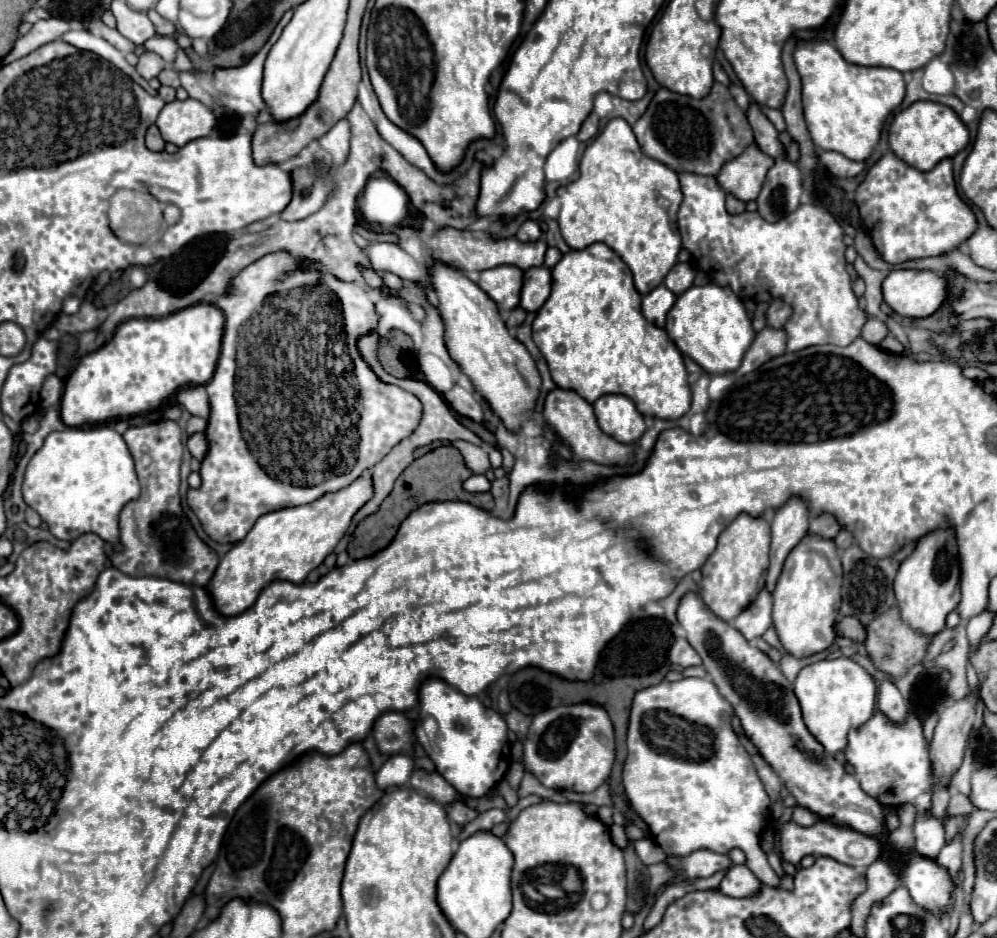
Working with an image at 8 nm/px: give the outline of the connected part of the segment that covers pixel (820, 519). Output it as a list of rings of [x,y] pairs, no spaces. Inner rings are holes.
[[[820,514],[820,516],[814,516],[810,520],[810,530],[808,532],[824,536],[824,538],[834,538],[840,530],[842,530],[842,526],[838,524],[838,520],[834,520],[834,516]]]

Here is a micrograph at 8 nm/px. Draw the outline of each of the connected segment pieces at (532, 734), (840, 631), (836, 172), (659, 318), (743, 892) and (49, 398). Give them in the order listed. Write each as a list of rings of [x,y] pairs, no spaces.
[[[570,704],[548,708],[534,716],[524,742],[524,768],[546,788],[592,792],[608,780],[614,764],[614,728],[608,712],[598,704]]]
[[[842,616],[842,618],[838,618],[834,630],[836,630],[838,636],[850,638],[850,640],[856,642],[856,644],[862,644],[862,642],[866,640],[866,630],[864,630],[864,626],[860,624],[860,620],[854,618],[854,616]]]
[[[820,152],[820,162],[836,178],[852,178],[864,170],[864,162],[848,160],[838,152]]]
[[[660,284],[658,288],[654,288],[650,294],[646,294],[642,298],[642,314],[646,316],[646,320],[658,328],[664,328],[666,322],[666,314],[672,308],[676,296],[664,286]]]
[[[732,866],[726,872],[726,878],[722,878],[720,882],[720,892],[726,896],[734,896],[734,898],[746,898],[752,896],[760,890],[762,882],[750,872],[748,866]]]
[[[48,376],[42,390],[40,390],[40,398],[42,398],[42,406],[50,408],[56,406],[60,402],[60,394],[62,394],[62,382],[56,376]]]

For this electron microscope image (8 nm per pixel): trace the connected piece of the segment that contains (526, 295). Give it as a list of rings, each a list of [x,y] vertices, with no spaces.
[[[538,266],[538,268],[526,270],[520,306],[526,312],[536,312],[548,300],[550,286],[552,286],[552,268]]]

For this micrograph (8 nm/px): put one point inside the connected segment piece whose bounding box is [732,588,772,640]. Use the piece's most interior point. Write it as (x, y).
(754, 621)

